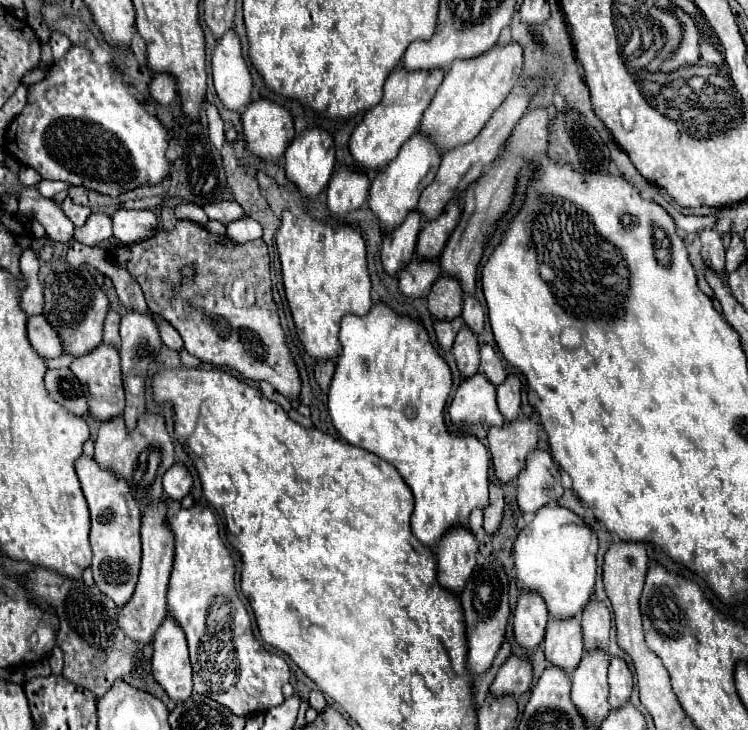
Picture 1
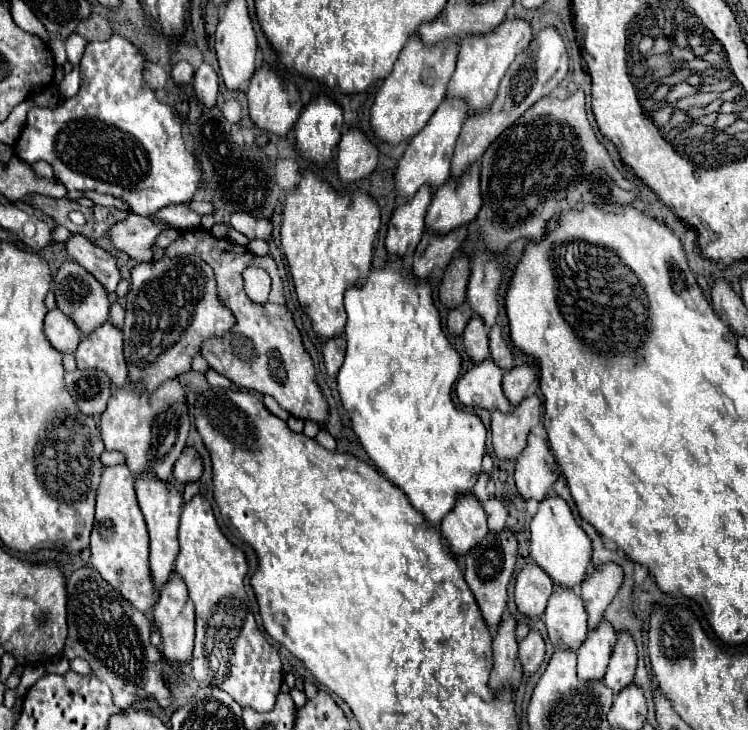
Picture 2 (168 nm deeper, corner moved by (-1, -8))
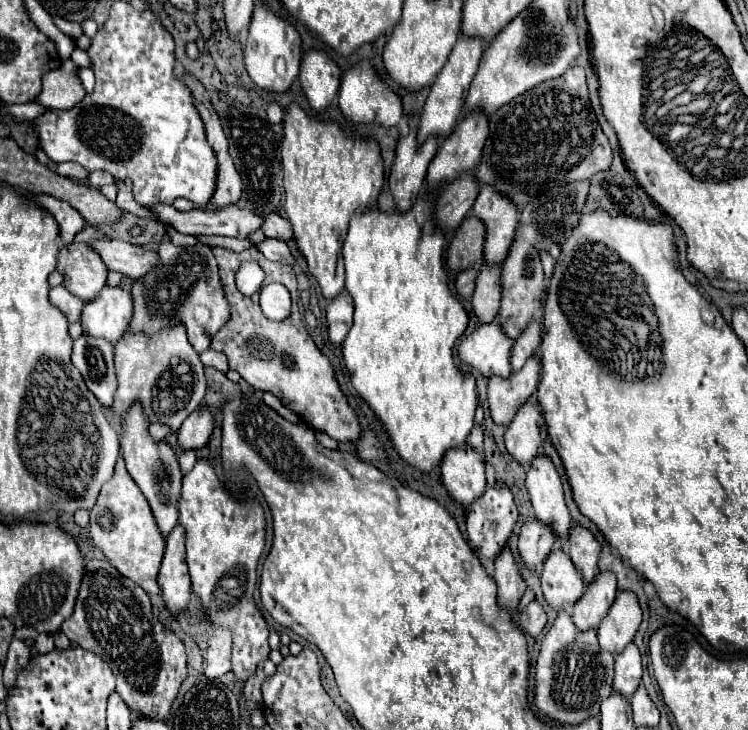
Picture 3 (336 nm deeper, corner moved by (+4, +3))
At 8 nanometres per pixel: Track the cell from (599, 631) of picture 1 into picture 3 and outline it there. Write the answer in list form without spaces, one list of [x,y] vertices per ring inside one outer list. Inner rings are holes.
[[[579,525],[571,527],[567,553],[573,561],[573,565],[583,575],[585,585],[589,585],[589,581],[595,581],[595,575],[599,571],[597,563],[599,563],[599,557],[601,557],[601,545],[593,537],[593,533],[587,531],[585,527],[579,527]]]

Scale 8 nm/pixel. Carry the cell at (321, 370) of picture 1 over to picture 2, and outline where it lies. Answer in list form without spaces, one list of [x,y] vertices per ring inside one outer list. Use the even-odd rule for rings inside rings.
[[[336,336],[336,338],[330,338],[330,340],[324,342],[322,356],[324,356],[324,362],[326,362],[328,376],[336,376],[338,374],[338,370],[342,366],[342,360],[344,360],[344,354],[346,354],[344,336]]]

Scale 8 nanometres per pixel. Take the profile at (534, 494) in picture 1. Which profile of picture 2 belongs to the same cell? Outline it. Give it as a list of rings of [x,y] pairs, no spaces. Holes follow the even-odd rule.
[[[536,434],[528,436],[526,448],[516,458],[514,480],[524,500],[542,500],[558,480],[558,462],[546,440]]]

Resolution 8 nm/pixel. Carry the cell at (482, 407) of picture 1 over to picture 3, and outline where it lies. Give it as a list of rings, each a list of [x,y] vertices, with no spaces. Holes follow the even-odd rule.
[[[493,321],[489,325],[479,325],[467,339],[459,345],[459,359],[479,371],[483,377],[507,377],[511,373],[509,351],[513,341],[501,331]]]

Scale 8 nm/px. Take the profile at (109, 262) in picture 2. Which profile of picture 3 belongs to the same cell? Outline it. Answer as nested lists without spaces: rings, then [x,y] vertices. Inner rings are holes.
[[[93,239],[91,249],[99,253],[101,261],[105,261],[109,271],[119,271],[129,275],[131,279],[143,277],[157,263],[157,253],[147,251],[139,245],[125,243],[125,241],[111,241],[111,239]]]

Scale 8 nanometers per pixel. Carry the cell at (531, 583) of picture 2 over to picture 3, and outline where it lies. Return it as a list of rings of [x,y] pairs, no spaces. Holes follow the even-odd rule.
[[[535,519],[531,525],[523,525],[519,533],[519,555],[527,569],[541,573],[543,561],[555,545],[555,535]]]

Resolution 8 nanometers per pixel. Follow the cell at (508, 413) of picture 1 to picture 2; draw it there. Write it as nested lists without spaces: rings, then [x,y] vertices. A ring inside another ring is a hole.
[[[530,362],[522,364],[522,366],[514,366],[510,372],[504,374],[502,386],[504,386],[504,394],[508,396],[512,406],[516,406],[516,404],[520,404],[520,400],[524,400],[526,388],[534,382],[534,378],[536,378],[536,368]]]

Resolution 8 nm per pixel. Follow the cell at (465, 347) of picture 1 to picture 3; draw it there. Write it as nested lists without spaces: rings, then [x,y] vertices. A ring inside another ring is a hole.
[[[487,267],[479,269],[477,285],[471,297],[471,307],[479,323],[491,323],[499,311],[499,275],[501,269]]]

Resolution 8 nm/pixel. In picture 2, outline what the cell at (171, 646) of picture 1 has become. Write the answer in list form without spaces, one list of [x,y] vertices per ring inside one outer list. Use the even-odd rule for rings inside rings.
[[[172,572],[170,580],[164,584],[160,598],[154,606],[154,624],[158,626],[162,640],[164,640],[164,656],[172,662],[186,662],[192,658],[192,644],[194,644],[194,604],[188,598],[188,590],[184,580]]]

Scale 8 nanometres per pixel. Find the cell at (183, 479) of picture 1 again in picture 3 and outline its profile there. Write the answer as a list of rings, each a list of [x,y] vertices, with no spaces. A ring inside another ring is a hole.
[[[195,409],[195,413],[191,413],[177,431],[177,445],[183,451],[197,451],[207,445],[211,431],[213,431],[211,413],[207,409]]]

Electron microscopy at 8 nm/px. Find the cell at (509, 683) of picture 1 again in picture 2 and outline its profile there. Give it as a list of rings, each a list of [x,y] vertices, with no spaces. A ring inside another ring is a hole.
[[[530,630],[530,634],[520,642],[520,662],[524,666],[524,674],[534,674],[544,660],[546,642],[540,632]]]

